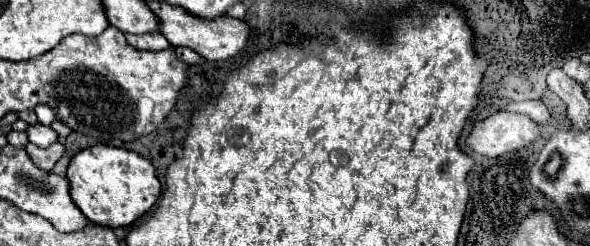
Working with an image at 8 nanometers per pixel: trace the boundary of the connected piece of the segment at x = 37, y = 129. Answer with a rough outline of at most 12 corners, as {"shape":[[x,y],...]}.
{"shape":[[43,124],[29,126],[29,142],[41,148],[59,140],[57,132]]}

